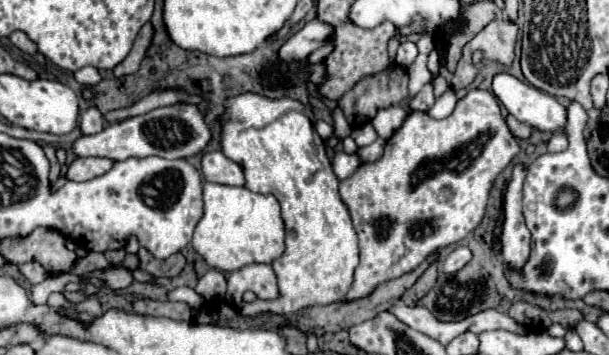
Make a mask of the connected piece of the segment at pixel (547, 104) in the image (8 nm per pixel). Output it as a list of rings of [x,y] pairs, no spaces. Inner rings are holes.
[[[508,73],[496,75],[492,87],[508,113],[520,123],[536,127],[542,133],[556,133],[566,127],[566,107],[558,103],[556,97],[542,93]]]

